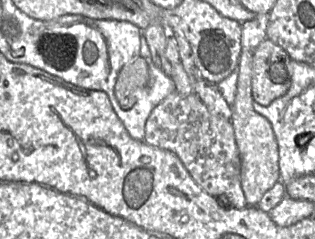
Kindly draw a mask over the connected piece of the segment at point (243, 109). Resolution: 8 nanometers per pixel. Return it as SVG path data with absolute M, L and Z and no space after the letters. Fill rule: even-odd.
M241 51L231 123L241 162L241 186L248 206L257 206L264 194L280 180L279 149L271 123L253 109L251 94L253 51Z

